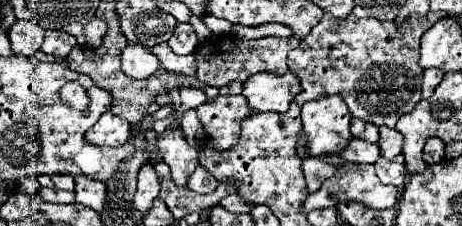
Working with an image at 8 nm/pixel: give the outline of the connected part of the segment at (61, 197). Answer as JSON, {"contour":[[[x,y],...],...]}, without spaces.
{"contour":[[[42,187],[38,195],[46,202],[70,204],[75,202],[75,192]]]}

